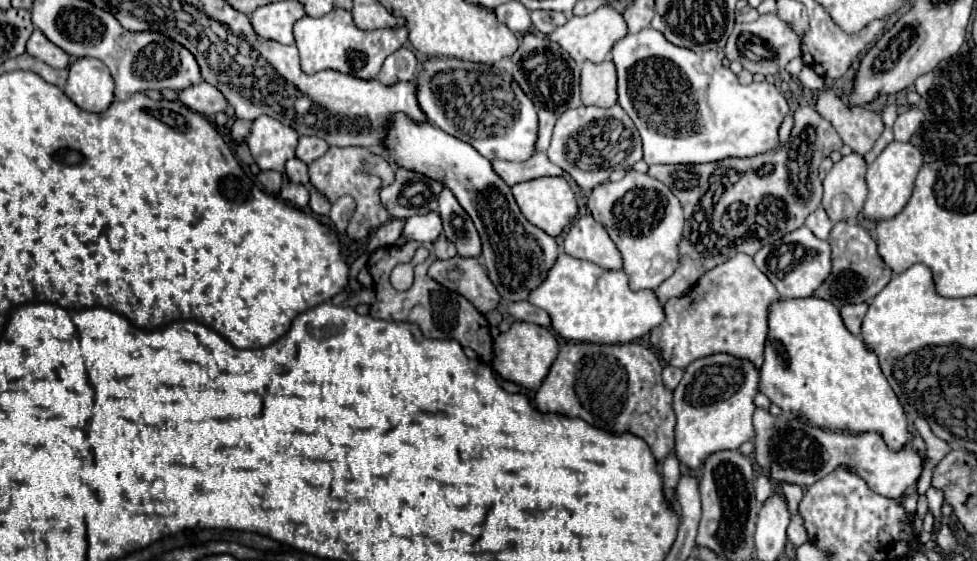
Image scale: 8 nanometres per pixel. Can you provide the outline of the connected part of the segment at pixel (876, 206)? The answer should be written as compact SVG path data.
M893 140L877 156L877 160L871 166L867 166L865 182L869 188L869 196L867 196L867 202L863 206L865 218L871 222L881 222L881 220L889 220L889 218L897 216L905 208L905 204L911 196L911 190L913 190L913 184L915 184L915 178L917 178L921 164L923 164L923 156L913 144Z

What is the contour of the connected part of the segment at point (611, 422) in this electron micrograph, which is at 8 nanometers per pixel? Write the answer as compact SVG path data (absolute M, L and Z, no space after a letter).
M567 342L561 346L557 360L553 362L547 378L543 380L541 388L535 394L535 408L541 414L561 414L569 418L581 418L593 428L609 430L613 434L633 434L645 440L657 460L661 464L667 454L673 450L673 408L671 408L673 394L661 384L661 360L651 348L641 344L591 344L591 342Z

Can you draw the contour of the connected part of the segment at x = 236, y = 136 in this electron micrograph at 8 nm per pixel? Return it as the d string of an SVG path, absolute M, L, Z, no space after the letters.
M235 120L233 122L233 126L231 126L231 136L233 136L233 140L235 142L245 142L245 138L249 136L249 132L251 132L251 120Z

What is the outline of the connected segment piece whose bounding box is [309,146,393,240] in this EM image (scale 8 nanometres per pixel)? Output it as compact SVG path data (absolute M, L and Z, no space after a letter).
M331 146L325 152L325 156L309 164L309 176L311 176L313 188L329 202L337 202L345 194L355 200L355 212L349 218L349 226L347 226L349 238L363 240L369 236L371 230L391 220L389 212L379 200L379 190L393 182L393 168L387 164L387 160L381 160L381 156L377 156L375 152L367 148L357 148L357 146L347 146L347 148Z

